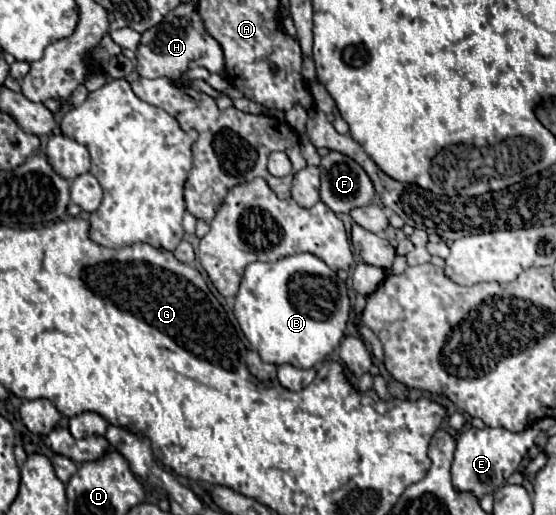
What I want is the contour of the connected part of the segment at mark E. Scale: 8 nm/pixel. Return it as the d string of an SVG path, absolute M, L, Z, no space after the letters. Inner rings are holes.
M484 428L484 430L464 430L458 438L458 446L452 460L452 486L458 492L470 492L474 498L482 498L484 494L496 492L496 488L504 486L506 478L510 478L516 470L520 470L520 462L534 444L534 430L528 428L524 432L512 434L504 428Z

